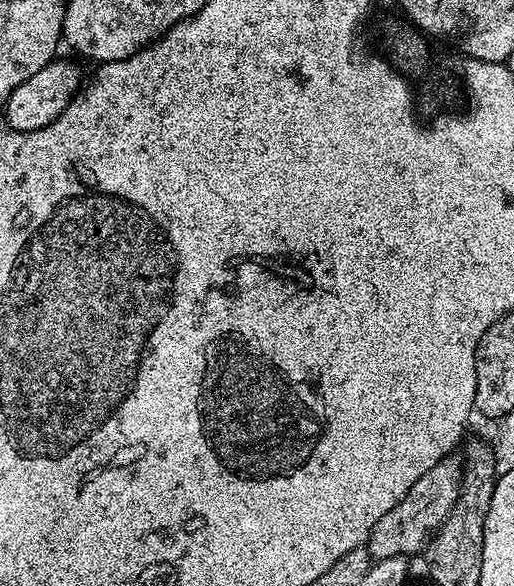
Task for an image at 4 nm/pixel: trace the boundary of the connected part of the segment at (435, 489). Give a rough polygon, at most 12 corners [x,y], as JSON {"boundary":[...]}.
{"boundary":[[442,458],[377,524],[372,559],[410,559],[459,503],[464,467]]}

